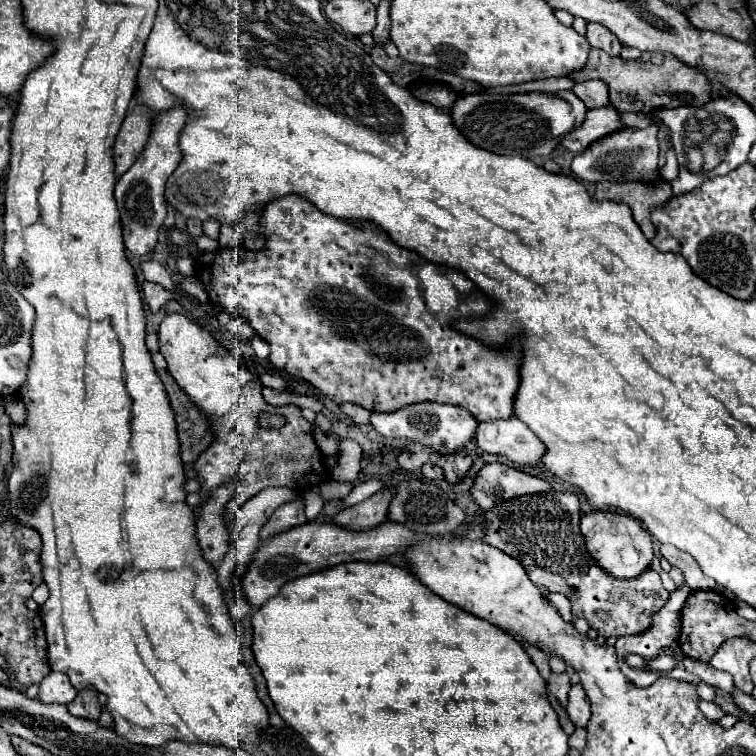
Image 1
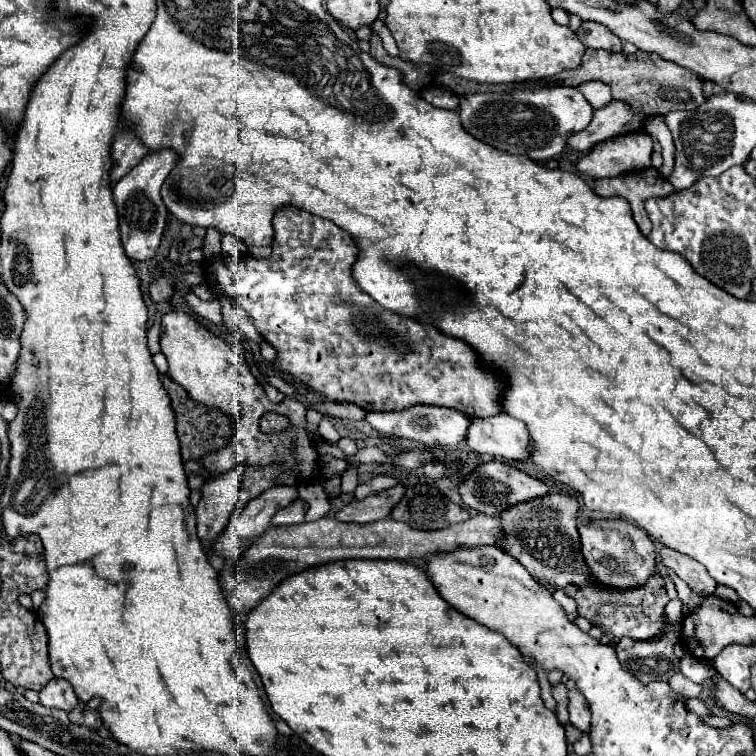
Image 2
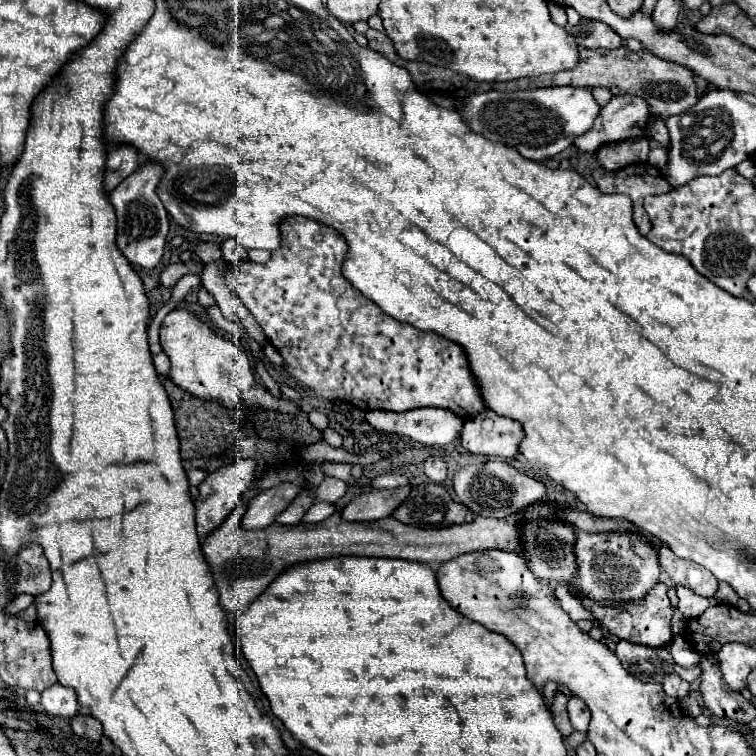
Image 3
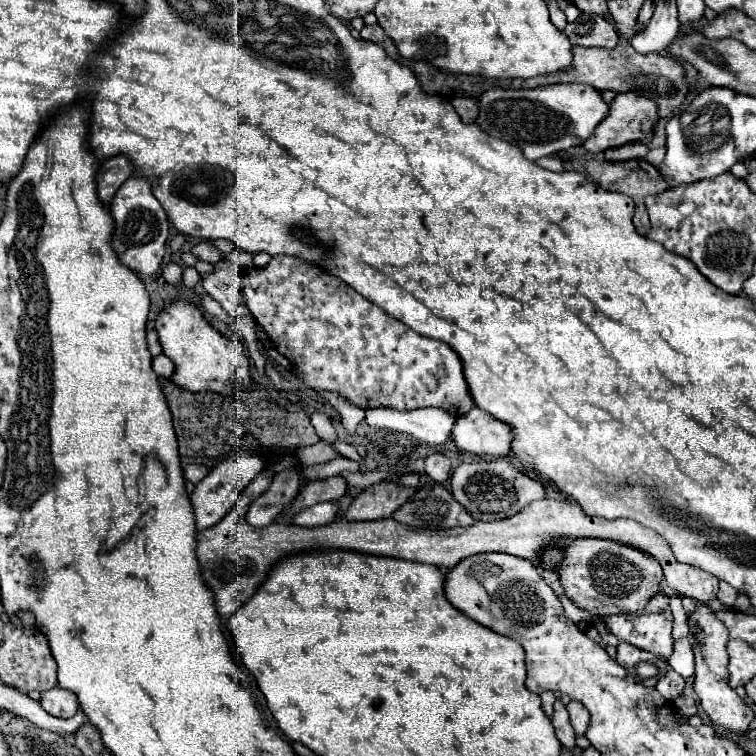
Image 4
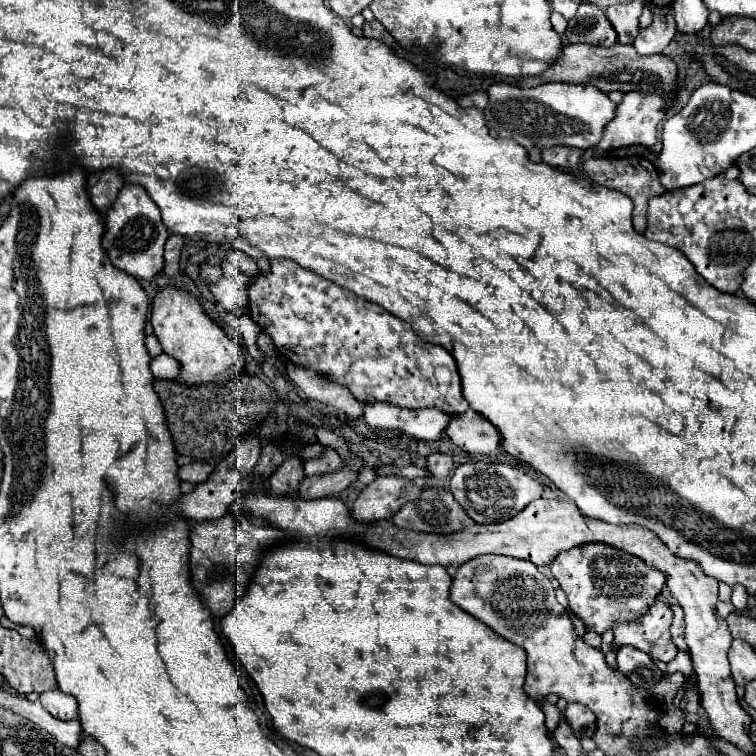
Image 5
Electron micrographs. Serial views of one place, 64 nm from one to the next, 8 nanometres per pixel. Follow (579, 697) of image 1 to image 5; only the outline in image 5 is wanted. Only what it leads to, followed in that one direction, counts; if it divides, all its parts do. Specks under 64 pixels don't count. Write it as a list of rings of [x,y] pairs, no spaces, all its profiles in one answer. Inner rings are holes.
[[[568,704],[564,716],[576,738],[592,738],[596,730],[596,716],[584,704]]]

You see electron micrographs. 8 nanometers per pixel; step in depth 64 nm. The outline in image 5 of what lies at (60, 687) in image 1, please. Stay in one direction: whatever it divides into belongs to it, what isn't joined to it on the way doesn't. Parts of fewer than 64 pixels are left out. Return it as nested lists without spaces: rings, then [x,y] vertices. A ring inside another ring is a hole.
[[[58,688],[40,694],[40,704],[42,704],[54,718],[60,718],[60,720],[74,720],[74,718],[78,718],[76,700],[74,700],[72,696],[68,696],[68,694],[64,694],[64,692],[58,690]]]

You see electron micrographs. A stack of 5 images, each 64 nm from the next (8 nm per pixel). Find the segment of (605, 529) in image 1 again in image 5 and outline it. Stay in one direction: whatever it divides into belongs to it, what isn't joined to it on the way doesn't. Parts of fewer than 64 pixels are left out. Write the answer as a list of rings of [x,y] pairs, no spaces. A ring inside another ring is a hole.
[[[598,542],[558,554],[550,568],[560,588],[566,592],[570,608],[584,622],[586,630],[596,634],[604,634],[616,622],[634,622],[642,618],[666,582],[664,574],[644,566],[640,558],[632,558],[630,554],[622,554],[622,550],[612,550],[612,546]]]

